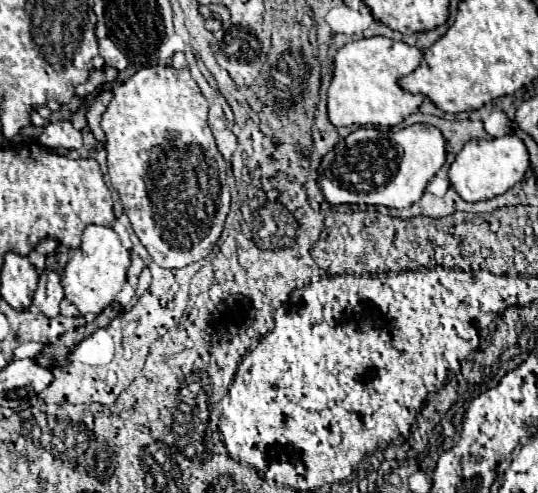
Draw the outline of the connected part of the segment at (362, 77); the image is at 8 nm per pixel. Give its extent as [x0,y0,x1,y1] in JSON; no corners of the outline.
[329,37,423,129]

